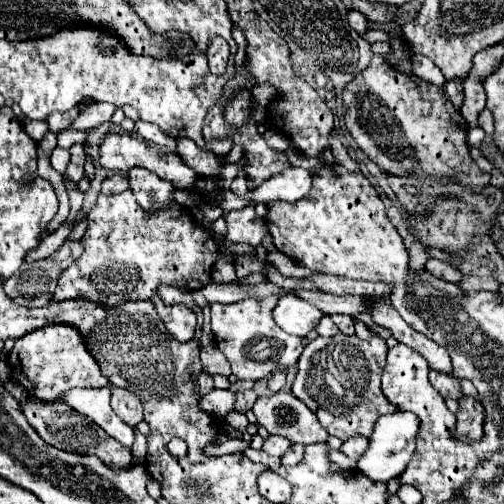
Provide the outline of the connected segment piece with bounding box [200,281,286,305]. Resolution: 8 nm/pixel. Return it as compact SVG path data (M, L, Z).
M270 281L258 283L258 285L218 285L218 283L206 283L200 287L200 293L204 293L206 303L234 303L246 297L266 297L270 293L284 295L286 289L272 285Z

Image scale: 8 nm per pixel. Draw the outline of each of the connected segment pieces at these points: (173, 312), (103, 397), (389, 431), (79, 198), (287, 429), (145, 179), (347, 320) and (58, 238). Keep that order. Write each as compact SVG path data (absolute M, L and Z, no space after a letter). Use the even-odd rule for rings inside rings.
M176 305L176 307L156 307L158 315L168 315L162 317L166 329L178 339L178 341L190 341L194 337L196 329L196 315L190 311L186 305Z
M110 387L102 389L70 389L52 403L66 403L74 411L88 415L96 425L100 425L110 437L131 449L135 440L134 429L124 423L110 407Z
M396 411L392 415L382 415L374 425L374 433L366 447L366 453L358 459L356 469L360 469L372 481L388 483L390 479L398 477L406 469L406 463L414 453L416 435L418 435L418 417L414 413Z
M65 176L63 182L68 192L70 202L70 213L65 223L73 225L78 211L82 208L84 194L77 189L75 183L68 181Z
M278 391L278 393L272 393L268 397L258 397L252 411L254 411L258 423L262 427L266 427L270 435L282 435L292 443L304 443L304 445L324 443L328 439L328 433L318 423L316 415L300 399L296 399L292 391Z
M134 169L128 173L130 177L130 189L134 193L136 203L144 211L158 211L172 207L174 201L174 185L158 179L158 175L146 171L146 169Z
M334 315L332 321L336 323L336 327L346 333L346 335L354 335L354 321L350 315Z
M62 225L56 233L52 233L50 237L46 237L36 249L30 249L30 253L26 255L24 261L36 261L36 259L40 259L40 257L48 257L48 255L52 255L52 253L66 241L66 237L70 235L70 231L72 231L72 227Z

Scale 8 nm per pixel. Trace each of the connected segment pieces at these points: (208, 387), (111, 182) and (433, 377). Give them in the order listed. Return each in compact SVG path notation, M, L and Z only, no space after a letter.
M202 371L202 373L198 375L198 379L196 379L196 391L198 391L198 395L204 397L204 395L208 395L212 389L214 389L214 385L212 385L212 375L208 375L206 371Z
M120 175L116 177L108 177L104 183L102 183L102 193L104 195L114 195L114 193L122 193L128 189L128 181Z
M430 371L430 383L432 387L444 397L444 399L462 399L462 385L458 379L454 379L452 375L442 375L442 373L436 373L436 371Z

